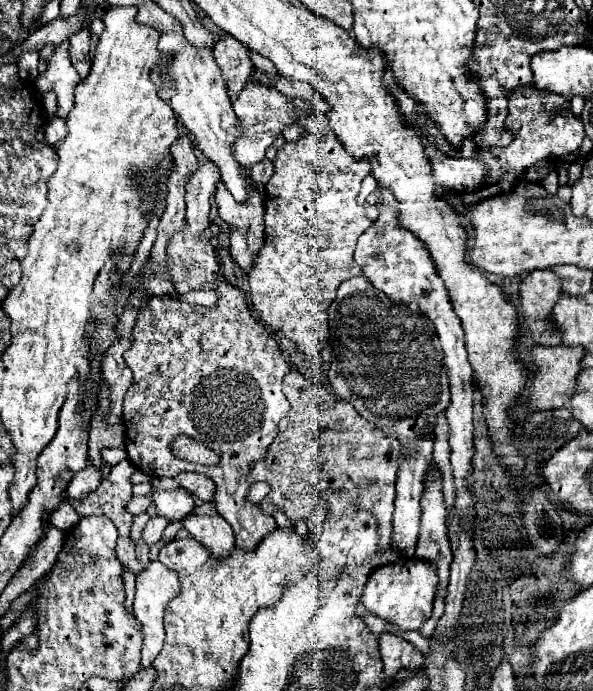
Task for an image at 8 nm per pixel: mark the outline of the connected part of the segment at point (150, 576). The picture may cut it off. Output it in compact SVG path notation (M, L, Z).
M150 560L148 568L136 576L136 598L134 598L134 616L142 626L144 644L142 644L142 662L140 666L146 668L158 656L164 644L164 614L166 606L172 602L174 596L180 594L178 574L164 566L160 560Z

